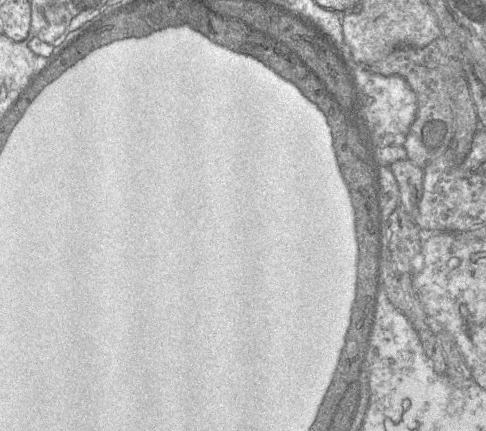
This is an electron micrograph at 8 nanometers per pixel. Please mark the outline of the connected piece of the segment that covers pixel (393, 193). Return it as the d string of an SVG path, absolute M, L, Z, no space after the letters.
M380 166L380 208L381 208L381 253L384 246L389 246L391 231L389 227L390 216L400 206L401 196L398 182L390 167Z

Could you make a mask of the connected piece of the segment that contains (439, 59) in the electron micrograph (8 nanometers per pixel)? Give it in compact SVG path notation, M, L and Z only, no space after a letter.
M440 37L427 46L403 47L368 66L373 73L403 77L417 96L417 112L405 140L408 159L424 168L433 159L448 153L455 133L453 113L454 85L465 78L462 47L456 41Z

